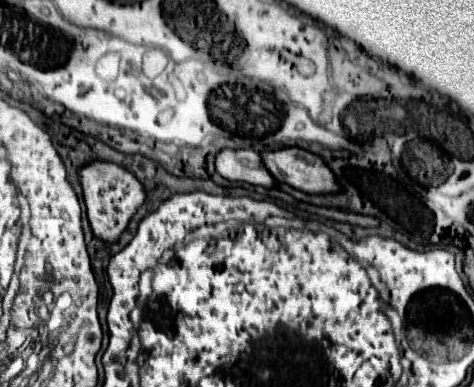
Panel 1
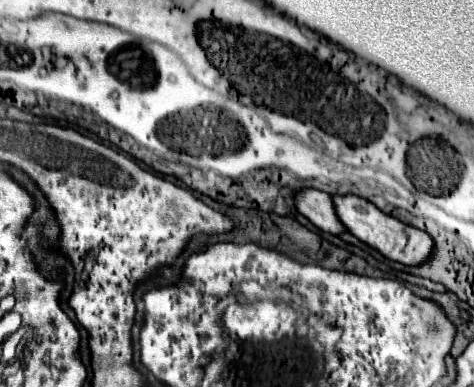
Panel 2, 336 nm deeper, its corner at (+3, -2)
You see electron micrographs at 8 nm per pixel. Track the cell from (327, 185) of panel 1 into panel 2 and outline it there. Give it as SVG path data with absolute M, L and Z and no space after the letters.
M336 195L332 199L334 199L334 205L336 205L336 213L338 213L340 221L346 225L346 229L352 235L356 235L362 243L366 243L372 249L380 251L384 257L388 257L392 261L398 261L402 265L408 265L408 267L420 267L432 257L434 241L432 241L432 237L428 233L424 233L424 231L420 231L416 227L410 227L410 225L382 213L376 205L372 205L370 201L366 201L362 197Z

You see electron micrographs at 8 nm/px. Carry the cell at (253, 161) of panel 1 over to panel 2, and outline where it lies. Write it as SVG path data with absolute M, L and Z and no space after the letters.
M306 189L298 193L296 207L302 215L306 215L318 229L330 233L330 235L342 235L346 231L344 223L336 217L332 197L328 193Z

